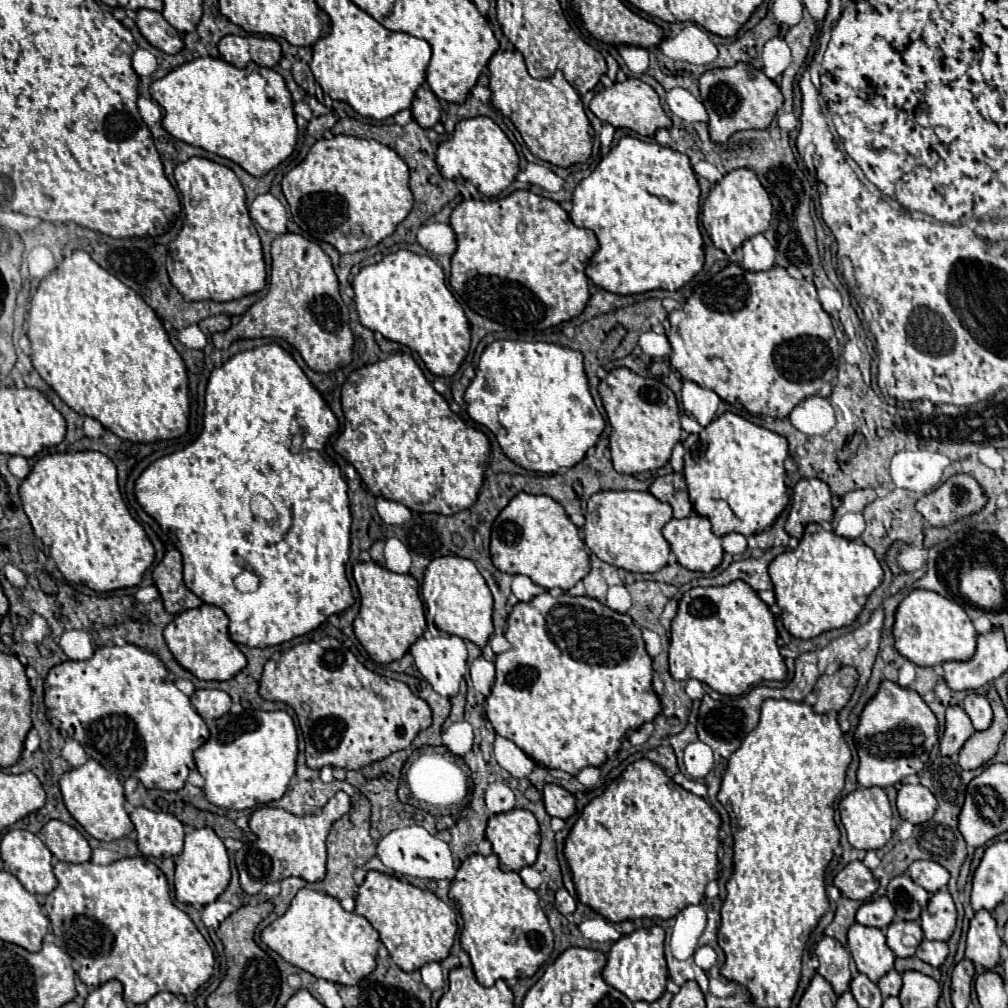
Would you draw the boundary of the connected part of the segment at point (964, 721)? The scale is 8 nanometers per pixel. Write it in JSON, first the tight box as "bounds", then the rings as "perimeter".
{"bounds":[940,705,974,755],"perimeter":[[[950,705],[946,709],[946,729],[940,739],[942,755],[956,755],[972,733],[974,733],[972,721],[970,717],[966,717],[962,705]]]}

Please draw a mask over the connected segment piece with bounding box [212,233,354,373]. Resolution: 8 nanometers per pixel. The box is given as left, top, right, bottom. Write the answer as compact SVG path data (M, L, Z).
M296 233L278 235L272 241L270 289L264 299L250 305L248 311L224 333L214 333L218 349L228 349L236 339L278 337L300 351L306 365L316 373L336 371L352 361L354 335L348 327L348 309L338 291L338 279L330 257L312 241Z

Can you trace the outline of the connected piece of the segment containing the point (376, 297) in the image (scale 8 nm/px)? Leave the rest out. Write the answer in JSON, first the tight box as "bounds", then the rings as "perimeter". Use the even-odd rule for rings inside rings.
{"bounds":[352,251,470,377],"perimeter":[[[396,251],[386,255],[380,263],[364,267],[352,281],[354,287],[354,303],[360,317],[360,323],[372,331],[382,333],[386,339],[402,343],[416,351],[424,365],[438,377],[450,377],[462,365],[468,349],[470,349],[470,325],[454,299],[452,291],[446,287],[442,267],[430,259],[428,255],[414,255],[410,251]]]}

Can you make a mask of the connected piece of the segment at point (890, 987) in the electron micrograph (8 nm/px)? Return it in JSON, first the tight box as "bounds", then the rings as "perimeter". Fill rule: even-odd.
{"bounds":[878,969,902,997],"perimeter":[[[892,969],[890,973],[886,973],[880,981],[878,981],[878,987],[882,991],[884,997],[890,997],[890,995],[898,995],[900,993],[900,987],[902,987],[902,975]]]}

